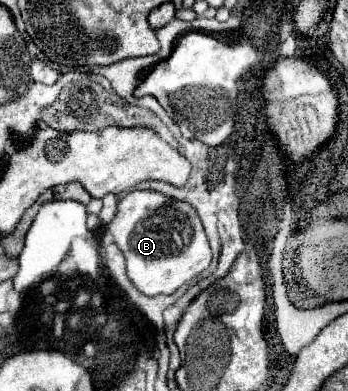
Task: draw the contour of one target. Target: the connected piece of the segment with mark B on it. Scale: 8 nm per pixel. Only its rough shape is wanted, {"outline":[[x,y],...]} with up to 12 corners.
{"outline":[[133,190],[107,226],[145,296],[211,264],[195,210]]}

